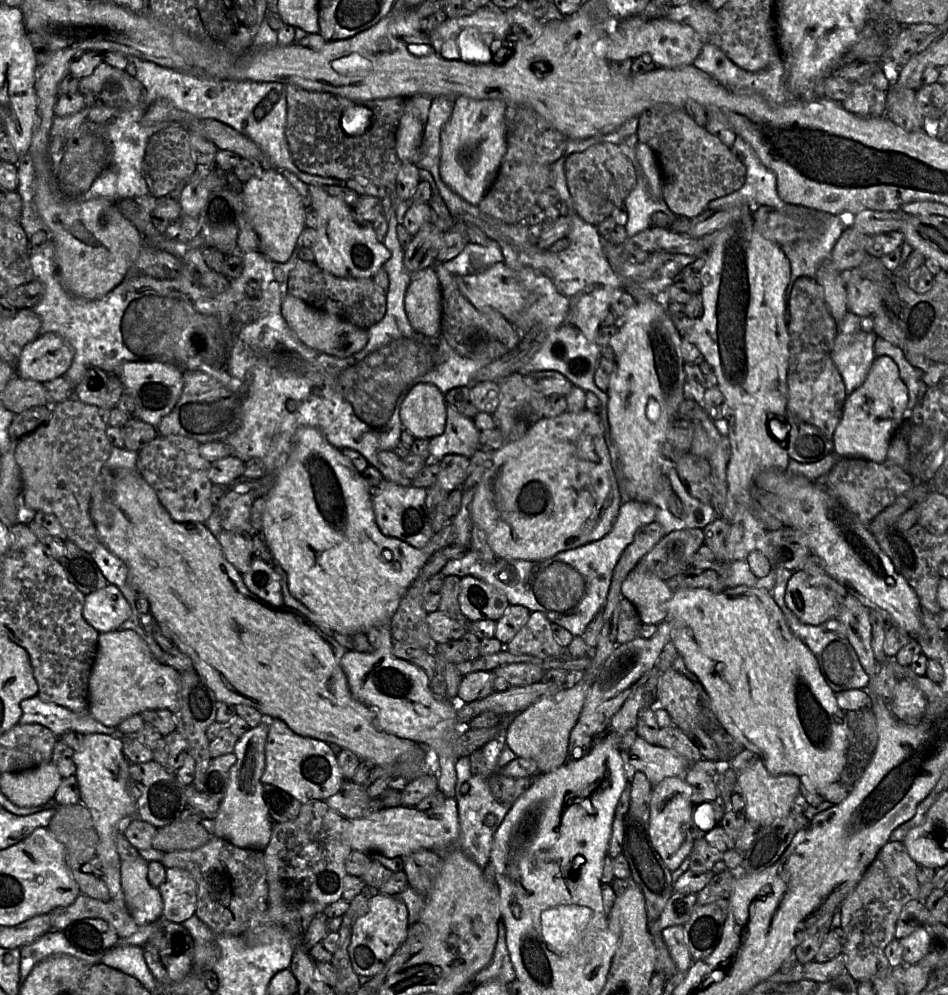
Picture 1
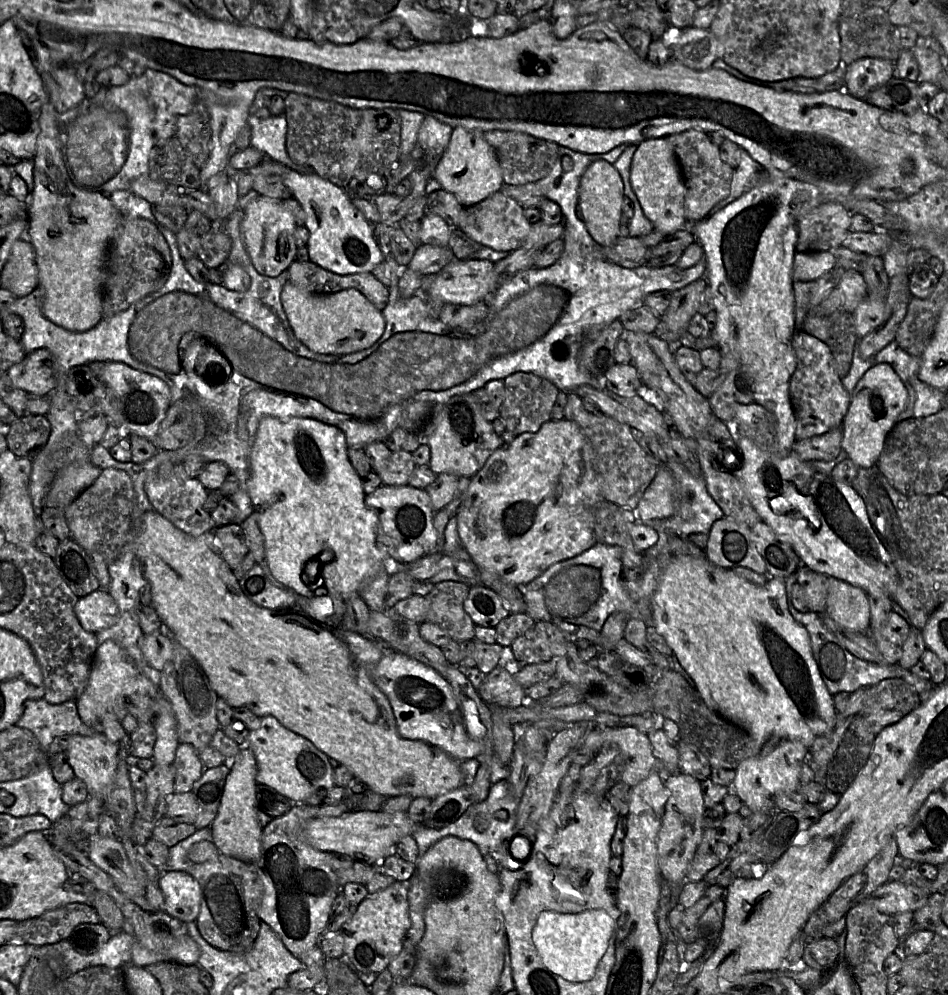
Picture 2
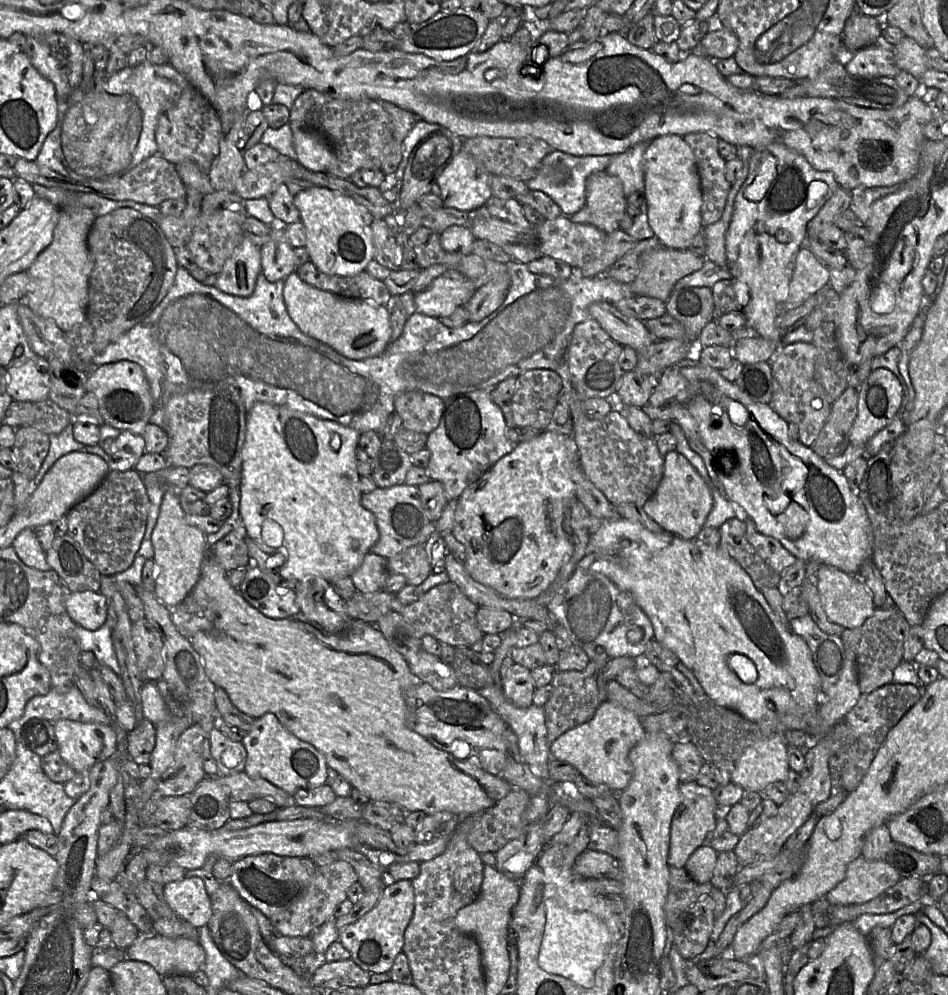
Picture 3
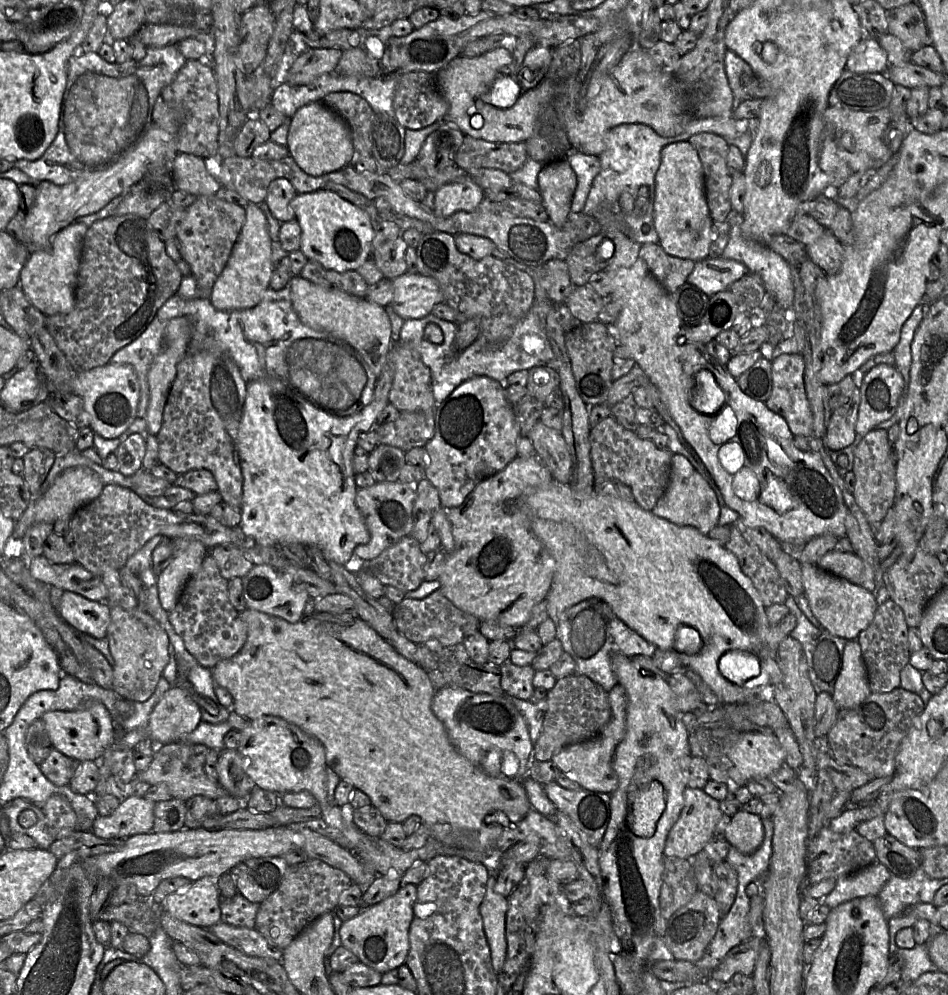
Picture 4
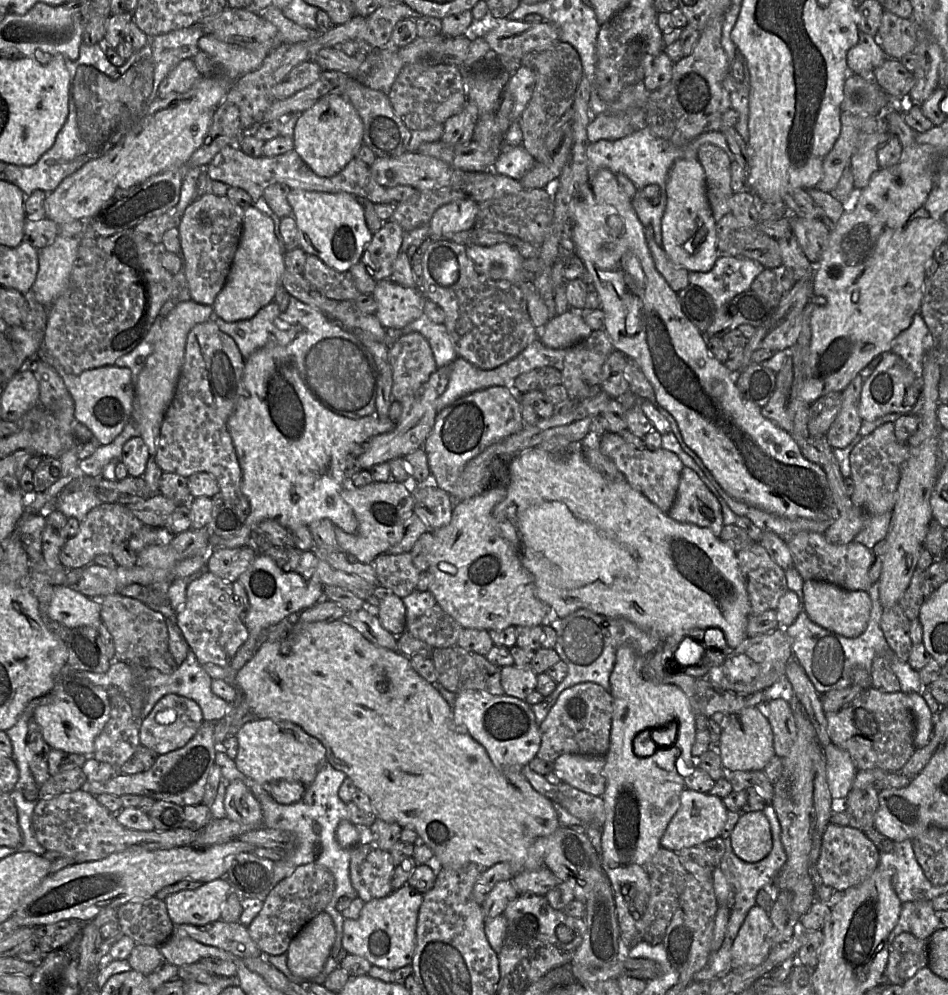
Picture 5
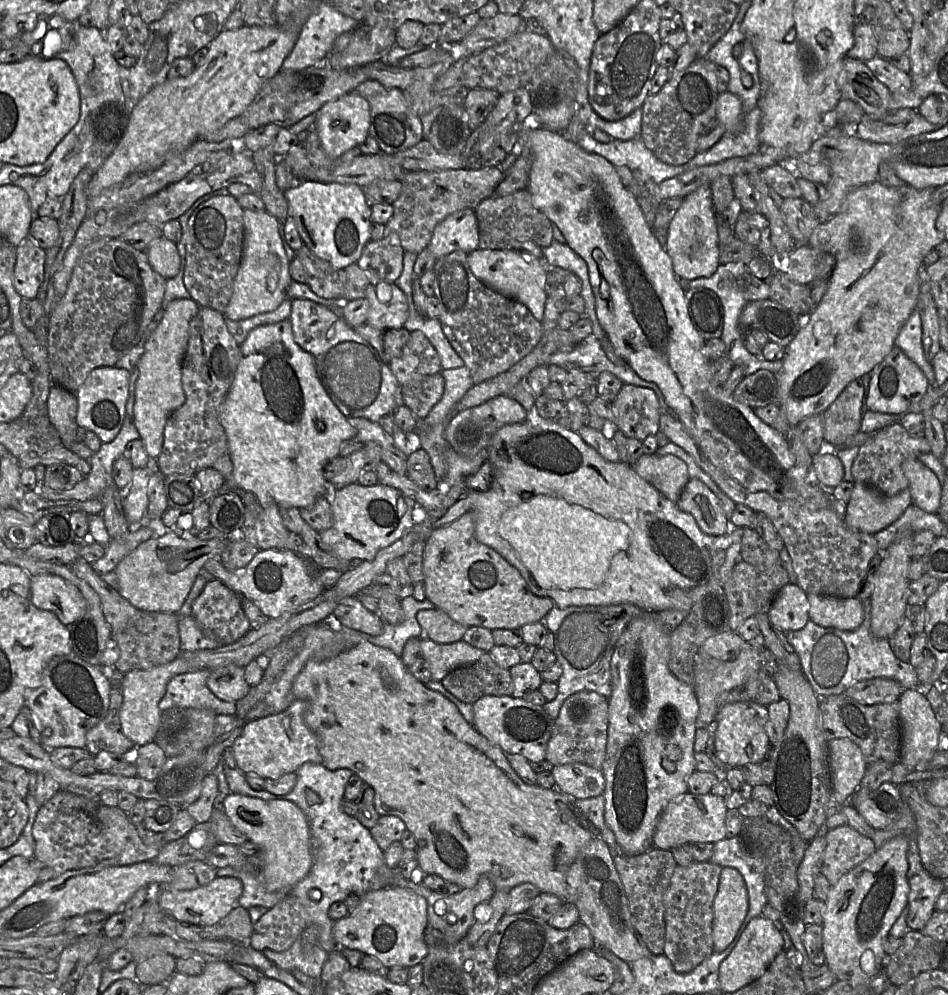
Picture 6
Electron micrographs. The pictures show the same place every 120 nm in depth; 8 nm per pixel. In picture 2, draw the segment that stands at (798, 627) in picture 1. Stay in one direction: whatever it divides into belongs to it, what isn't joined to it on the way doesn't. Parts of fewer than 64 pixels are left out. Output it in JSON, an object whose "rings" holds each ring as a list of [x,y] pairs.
{"rings":[[[793,573],[785,578],[787,608],[796,622],[803,626],[809,634],[811,648],[814,660],[819,669],[820,675],[826,684],[829,693],[834,696],[840,692],[854,693],[858,689],[868,688],[878,684],[880,681],[888,678],[901,678],[898,674],[898,666],[885,665],[880,666],[852,654],[845,645],[824,625],[822,614],[814,612],[802,613],[796,610],[791,602],[792,585],[796,582],[796,574]]]}

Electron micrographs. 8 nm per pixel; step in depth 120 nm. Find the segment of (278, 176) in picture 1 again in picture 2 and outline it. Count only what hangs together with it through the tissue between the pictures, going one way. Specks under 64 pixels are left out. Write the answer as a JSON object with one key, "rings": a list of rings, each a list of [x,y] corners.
{"rings":[[[259,195],[243,210],[240,224],[241,239],[256,270],[268,277],[277,277],[288,270],[295,260],[297,245],[295,229],[297,224],[292,213],[286,209],[281,200]]]}

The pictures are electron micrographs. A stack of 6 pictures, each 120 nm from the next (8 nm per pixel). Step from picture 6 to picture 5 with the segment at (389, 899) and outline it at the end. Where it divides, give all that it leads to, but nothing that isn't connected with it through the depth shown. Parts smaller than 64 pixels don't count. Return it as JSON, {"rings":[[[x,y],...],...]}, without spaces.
{"rings":[[[408,884],[389,895],[364,903],[358,918],[344,918],[342,946],[372,965],[394,971],[411,965],[416,948],[416,928],[423,895]]]}

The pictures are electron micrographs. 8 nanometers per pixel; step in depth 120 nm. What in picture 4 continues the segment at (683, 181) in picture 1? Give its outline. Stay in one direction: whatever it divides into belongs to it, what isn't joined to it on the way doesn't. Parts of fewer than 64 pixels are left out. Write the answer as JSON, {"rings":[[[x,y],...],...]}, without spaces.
{"rings":[[[698,133],[688,142],[695,148],[703,166],[705,193],[714,223],[728,220],[732,211],[732,174],[727,165],[729,141],[714,133]]]}

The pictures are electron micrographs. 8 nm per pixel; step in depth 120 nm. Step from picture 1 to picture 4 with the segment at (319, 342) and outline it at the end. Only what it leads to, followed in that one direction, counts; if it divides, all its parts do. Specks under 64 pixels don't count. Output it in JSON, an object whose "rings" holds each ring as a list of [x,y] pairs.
{"rings":[[[293,275],[289,281],[292,306],[307,326],[325,331],[353,347],[378,377],[391,349],[391,322],[384,307],[366,298],[359,298],[340,290],[326,289]]]}

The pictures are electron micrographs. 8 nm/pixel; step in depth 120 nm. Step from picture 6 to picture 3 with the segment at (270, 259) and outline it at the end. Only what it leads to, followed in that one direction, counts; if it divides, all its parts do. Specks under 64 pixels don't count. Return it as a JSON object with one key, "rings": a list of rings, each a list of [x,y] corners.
{"rings":[[[243,237],[218,274],[216,287],[227,294],[249,297],[261,272],[260,247]]]}

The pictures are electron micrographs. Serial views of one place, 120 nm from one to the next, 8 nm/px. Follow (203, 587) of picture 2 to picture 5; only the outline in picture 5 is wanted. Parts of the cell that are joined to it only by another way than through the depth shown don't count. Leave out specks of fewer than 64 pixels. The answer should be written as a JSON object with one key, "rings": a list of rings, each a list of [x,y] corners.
{"rings":[[[344,620],[330,622],[296,623],[282,641],[264,642],[256,650],[254,656],[234,676],[234,685],[238,697],[248,705],[250,714],[255,718],[278,718],[299,725],[309,735],[317,738],[325,747],[326,761],[335,769],[346,774],[355,786],[370,799],[377,818],[388,823],[396,822],[402,828],[414,829],[419,837],[418,842],[426,844],[434,853],[435,865],[459,869],[469,863],[480,865],[483,869],[499,862],[510,863],[515,873],[522,870],[534,870],[545,866],[542,858],[537,855],[534,840],[552,834],[561,824],[554,803],[548,797],[537,792],[518,768],[500,768],[491,760],[486,749],[476,741],[463,726],[454,721],[451,705],[442,694],[411,666],[409,658],[398,651],[379,647],[368,641],[360,632]]]}

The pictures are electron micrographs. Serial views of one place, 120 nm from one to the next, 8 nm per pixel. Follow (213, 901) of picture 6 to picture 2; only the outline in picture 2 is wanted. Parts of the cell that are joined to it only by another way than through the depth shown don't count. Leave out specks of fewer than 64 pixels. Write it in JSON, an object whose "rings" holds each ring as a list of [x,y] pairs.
{"rings":[[[184,871],[162,872],[159,886],[164,896],[164,912],[181,923],[196,921],[200,912],[198,881]]]}

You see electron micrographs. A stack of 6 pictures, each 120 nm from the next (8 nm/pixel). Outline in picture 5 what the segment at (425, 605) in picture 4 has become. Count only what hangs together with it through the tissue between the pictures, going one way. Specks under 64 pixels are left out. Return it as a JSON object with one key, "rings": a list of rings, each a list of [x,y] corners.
{"rings":[[[436,603],[424,615],[406,626],[405,632],[431,647],[455,646],[462,627]]]}

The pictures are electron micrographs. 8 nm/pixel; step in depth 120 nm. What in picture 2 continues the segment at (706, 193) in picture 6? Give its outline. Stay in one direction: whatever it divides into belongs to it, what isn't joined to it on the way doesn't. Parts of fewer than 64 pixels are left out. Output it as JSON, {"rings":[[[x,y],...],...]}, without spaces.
{"rings":[[[667,138],[648,139],[637,145],[631,163],[631,185],[654,229],[672,234],[687,228],[688,220],[684,211],[686,188],[673,145]]]}

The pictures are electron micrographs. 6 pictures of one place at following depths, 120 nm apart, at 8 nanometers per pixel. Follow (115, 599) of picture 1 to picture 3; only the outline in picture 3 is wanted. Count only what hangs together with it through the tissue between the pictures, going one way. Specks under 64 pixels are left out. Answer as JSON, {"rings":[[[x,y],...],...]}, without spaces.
{"rings":[[[71,592],[65,606],[70,618],[86,630],[98,630],[107,620],[107,602],[100,592]]]}

